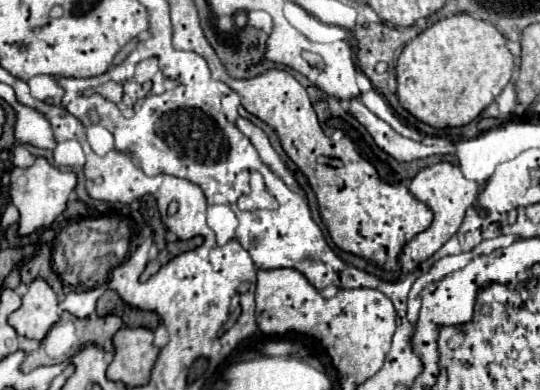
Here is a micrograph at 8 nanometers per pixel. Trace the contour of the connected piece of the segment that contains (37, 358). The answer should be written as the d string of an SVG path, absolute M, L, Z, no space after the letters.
M40 346L36 352L30 352L30 354L26 356L26 360L22 362L20 370L22 370L22 372L30 372L30 370L34 370L34 368L38 368L38 366L46 366L46 364L50 364L50 358L48 358L48 354L44 352L44 346Z

